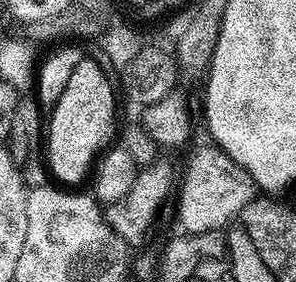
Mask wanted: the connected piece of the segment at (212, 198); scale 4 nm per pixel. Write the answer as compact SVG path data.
M202 146L186 164L182 191L178 194L178 222L188 234L203 234L229 227L234 218L256 197L252 176L218 146Z

